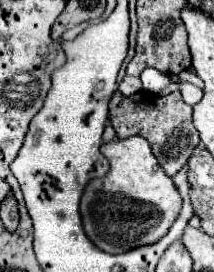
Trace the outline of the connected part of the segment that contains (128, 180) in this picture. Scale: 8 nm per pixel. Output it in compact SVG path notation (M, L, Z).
M144 137L116 139L100 147L110 161L110 171L102 179L92 179L80 201L82 225L88 239L106 253L126 253L136 247L158 243L176 221L182 197L172 179L164 175Z

